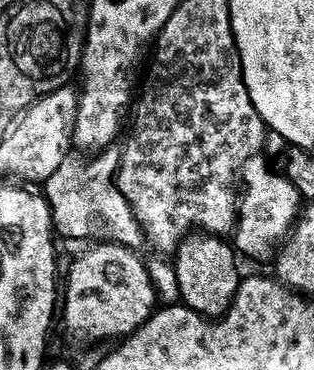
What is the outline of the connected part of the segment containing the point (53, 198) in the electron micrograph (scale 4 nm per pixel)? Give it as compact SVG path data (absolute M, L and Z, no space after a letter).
M115 147L100 149L86 161L86 156L67 155L57 171L42 182L41 192L51 208L51 218L55 224L55 232L60 238L70 233L79 233L82 229L99 228L108 241L130 243L139 247L145 238L141 223L137 223L137 215L133 215L133 207L121 195L115 186L115 172L119 169L120 150Z

